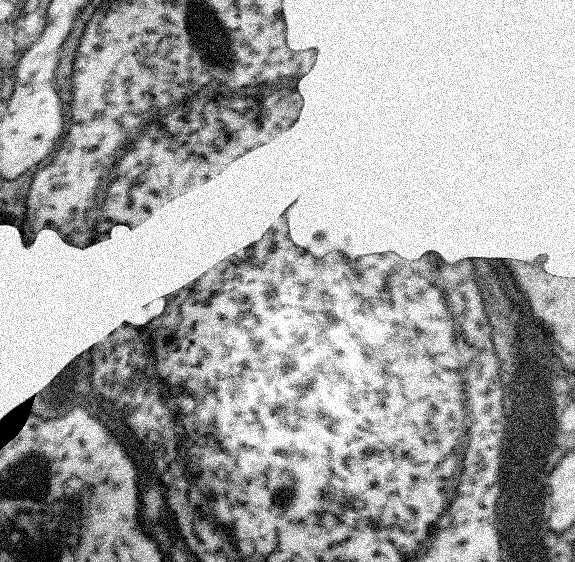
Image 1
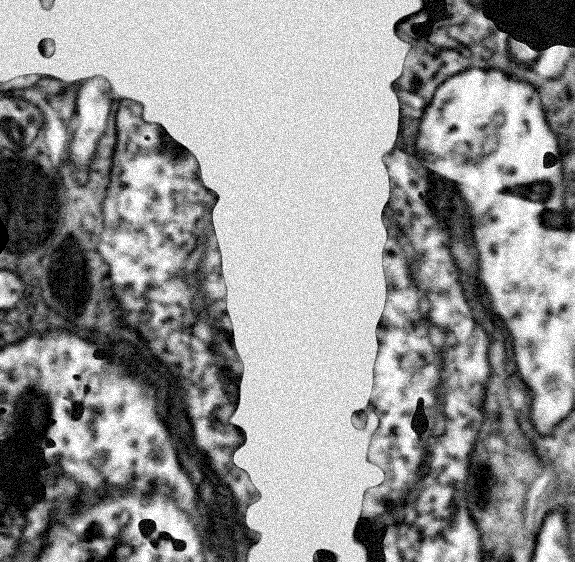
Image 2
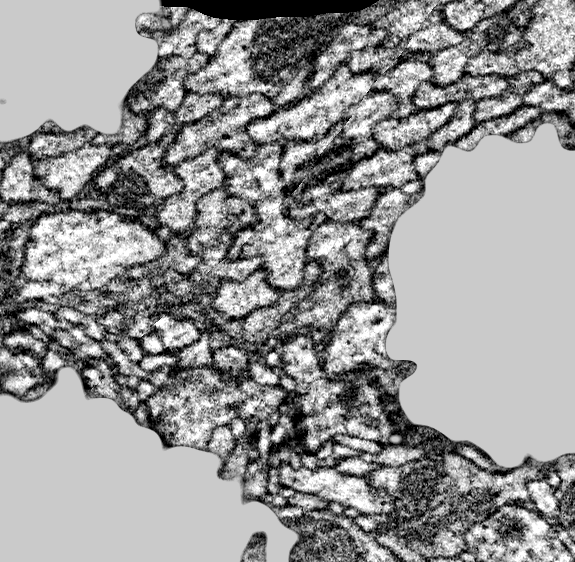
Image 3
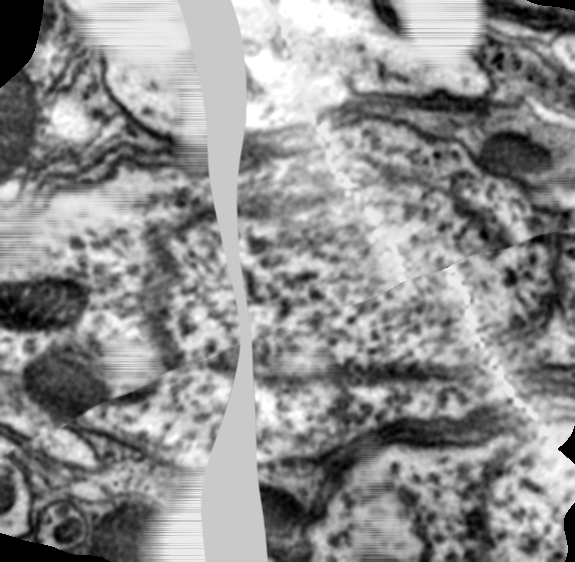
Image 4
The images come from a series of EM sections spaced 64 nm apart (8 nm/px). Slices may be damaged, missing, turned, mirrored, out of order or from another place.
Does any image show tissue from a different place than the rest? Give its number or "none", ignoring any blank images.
3

